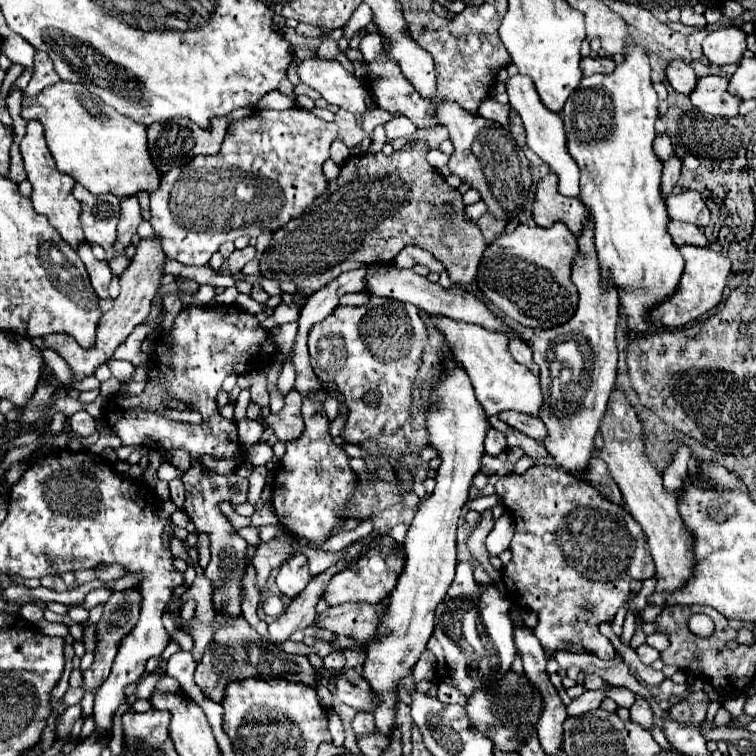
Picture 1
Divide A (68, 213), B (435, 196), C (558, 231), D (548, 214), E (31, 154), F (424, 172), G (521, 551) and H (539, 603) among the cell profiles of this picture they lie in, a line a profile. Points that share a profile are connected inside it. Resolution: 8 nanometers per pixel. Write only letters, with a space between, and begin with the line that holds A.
A E
B F
C
D
G H

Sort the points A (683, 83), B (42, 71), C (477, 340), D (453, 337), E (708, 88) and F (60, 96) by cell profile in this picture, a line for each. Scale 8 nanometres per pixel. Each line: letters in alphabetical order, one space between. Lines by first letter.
A
B
C D
E
F

